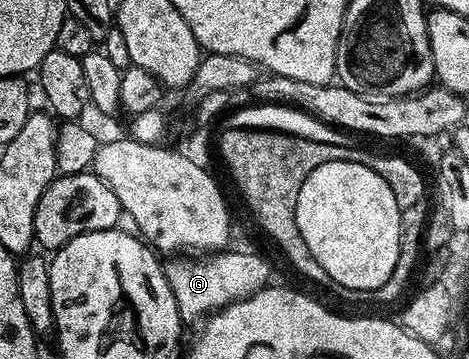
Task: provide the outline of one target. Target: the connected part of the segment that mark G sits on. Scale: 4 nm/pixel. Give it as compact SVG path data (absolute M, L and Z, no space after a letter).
M230 248L203 258L180 254L164 264L164 277L170 282L170 290L178 302L181 321L185 325L199 325L213 312L234 301L244 300L269 285L272 272L269 262L260 254L240 252Z

